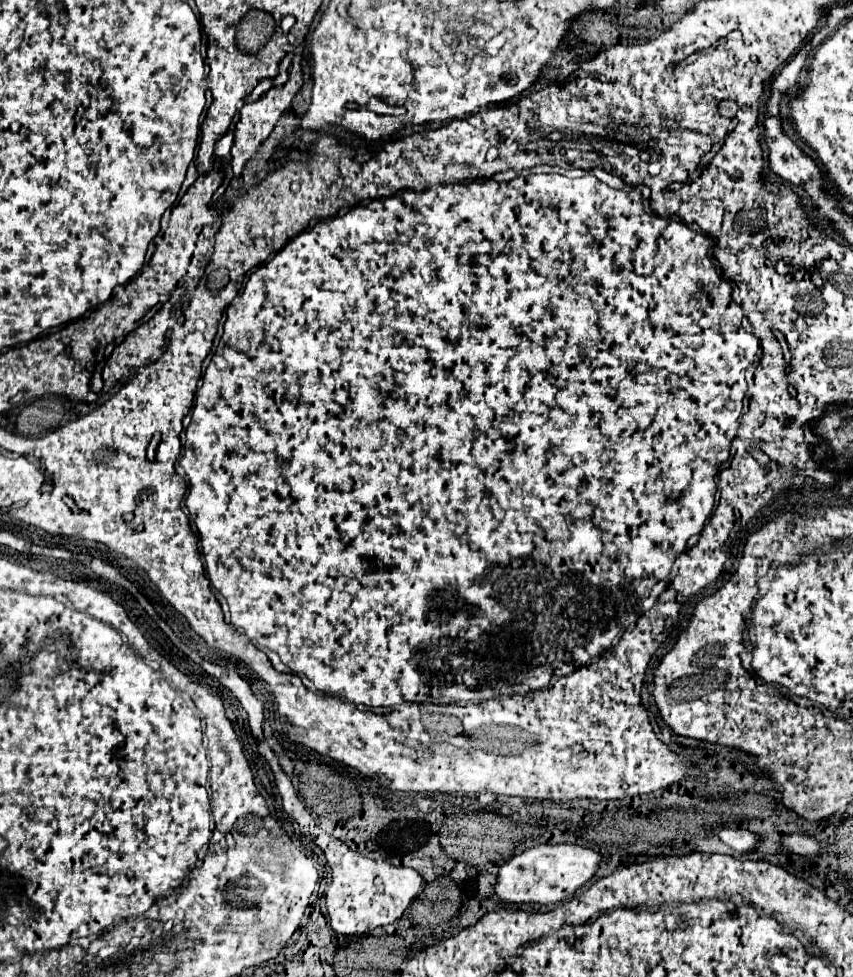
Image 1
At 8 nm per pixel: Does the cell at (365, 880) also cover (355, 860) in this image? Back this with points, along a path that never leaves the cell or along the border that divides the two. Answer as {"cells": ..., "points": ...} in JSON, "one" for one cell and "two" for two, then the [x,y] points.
{"cells":"one","points":[[351,868]]}

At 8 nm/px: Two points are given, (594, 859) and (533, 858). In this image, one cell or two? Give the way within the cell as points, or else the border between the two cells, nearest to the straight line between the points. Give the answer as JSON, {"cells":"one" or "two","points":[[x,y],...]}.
{"cells":"one","points":[[563,859]]}

